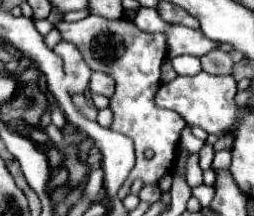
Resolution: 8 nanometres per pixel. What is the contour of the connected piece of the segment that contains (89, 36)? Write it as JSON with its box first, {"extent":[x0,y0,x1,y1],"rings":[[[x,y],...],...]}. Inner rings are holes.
{"extent":[56,16,186,198],"rings":[[[88,16],[78,22],[58,20],[56,30],[62,34],[62,40],[76,44],[92,70],[106,72],[116,80],[116,92],[110,98],[110,110],[114,112],[110,130],[132,138],[136,150],[136,166],[120,186],[118,198],[126,198],[130,184],[136,178],[140,178],[142,182],[158,182],[164,172],[170,172],[176,158],[180,132],[186,126],[186,122],[176,112],[164,110],[154,102],[154,96],[160,88],[160,64],[166,56],[166,34],[146,34],[132,22],[126,22],[122,18],[106,20],[102,16]],[[150,148],[154,150],[154,158],[146,160],[144,152]]]}

